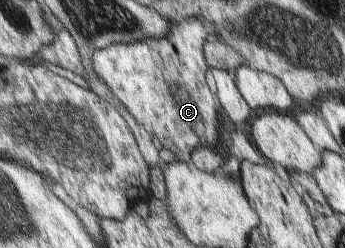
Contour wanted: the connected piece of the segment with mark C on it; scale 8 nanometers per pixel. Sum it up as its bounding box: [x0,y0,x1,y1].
[92,18,222,164]

